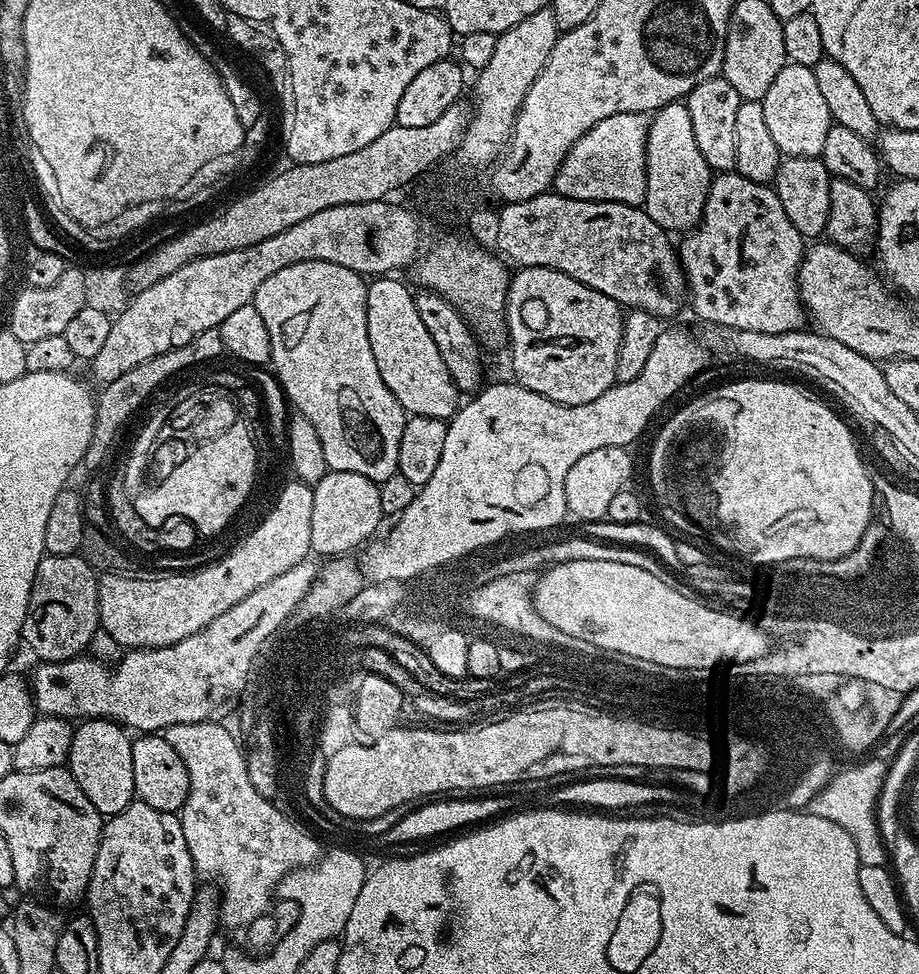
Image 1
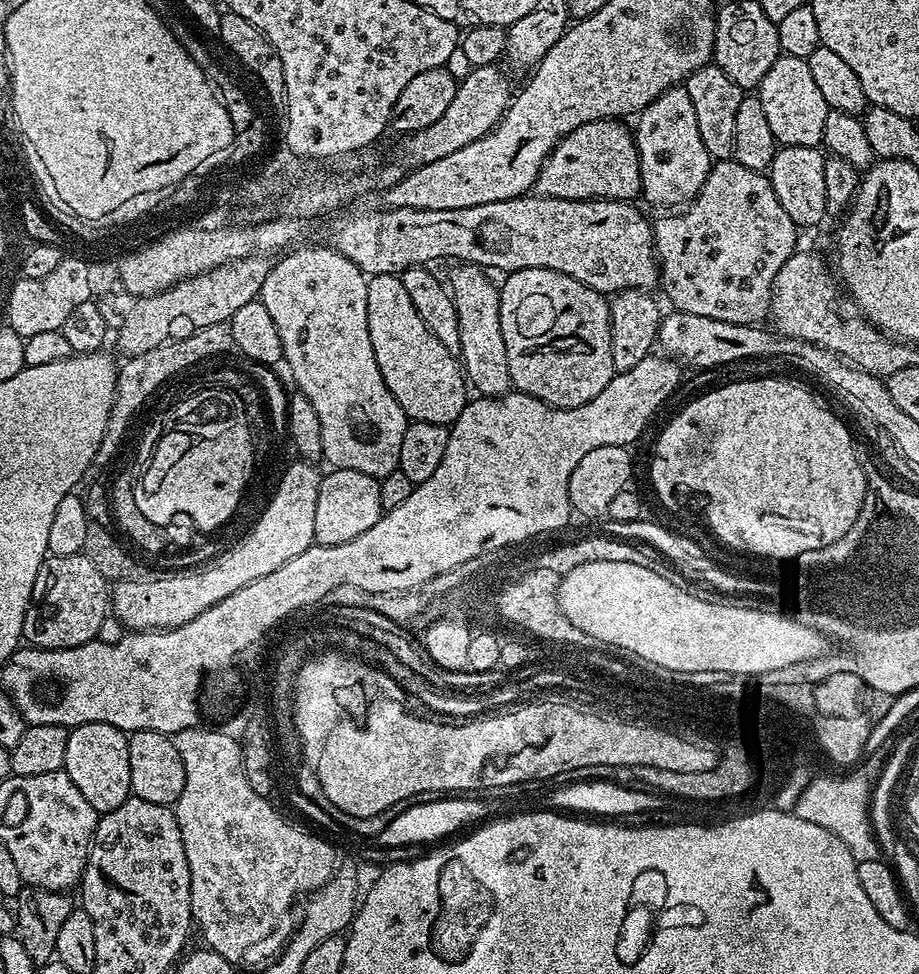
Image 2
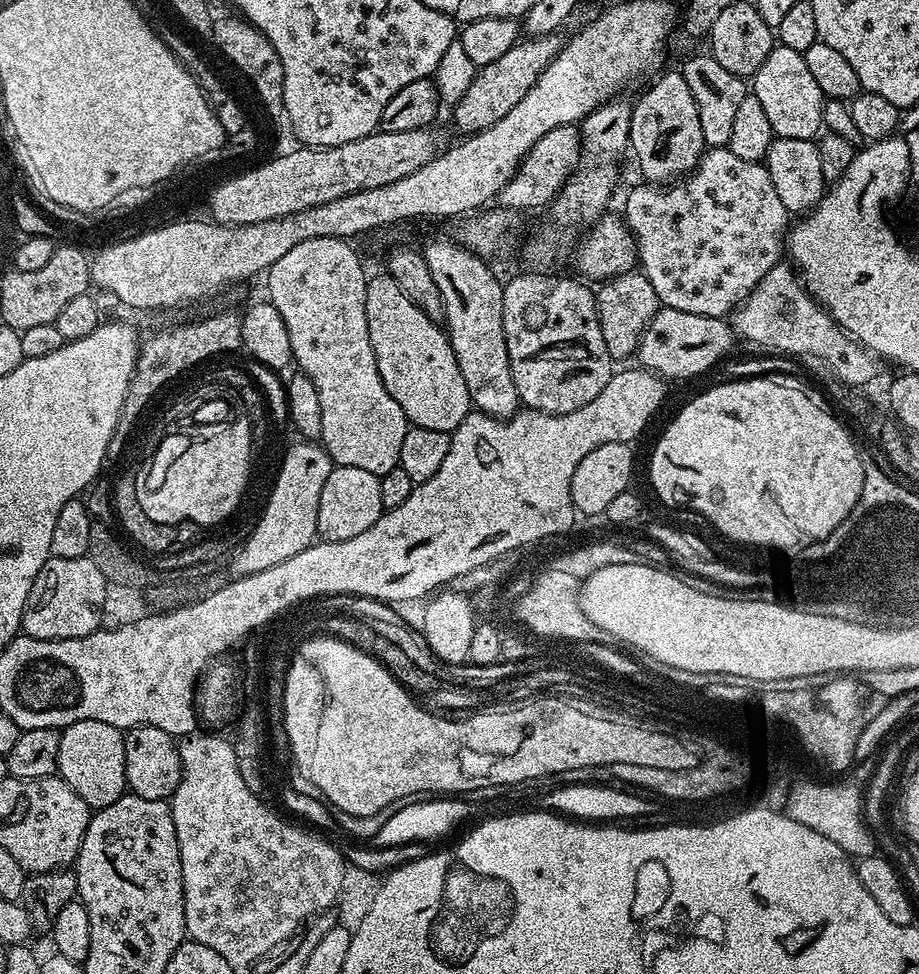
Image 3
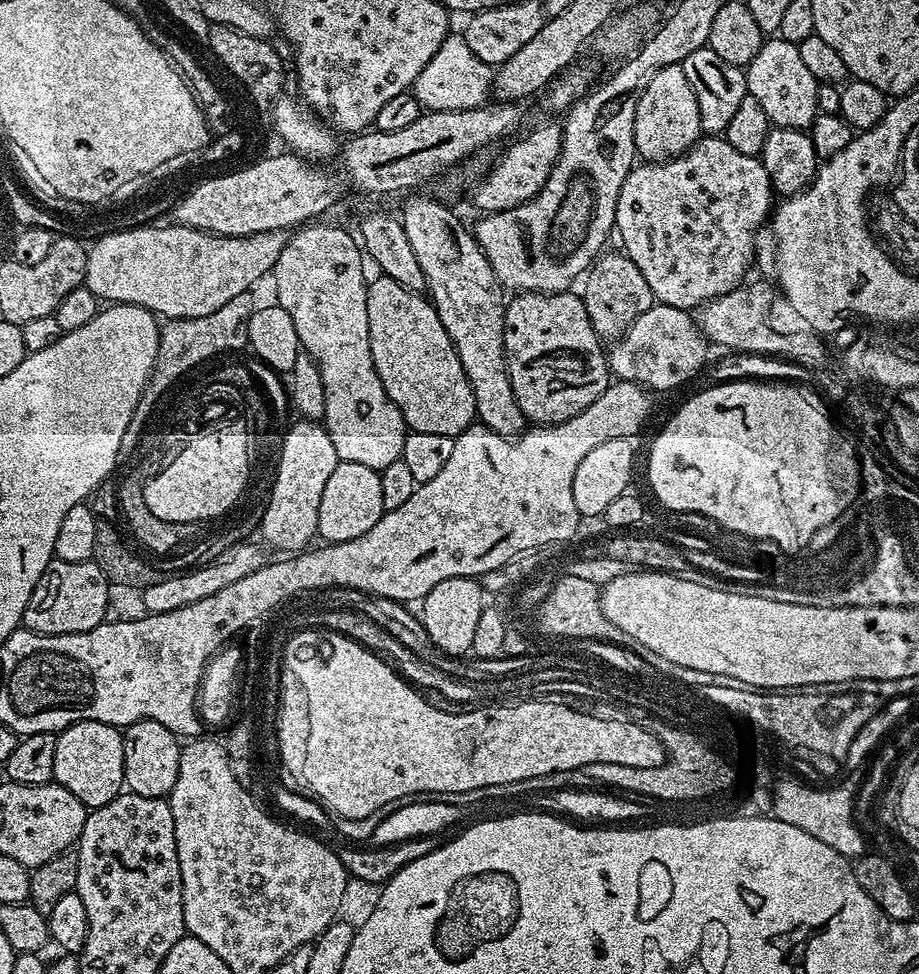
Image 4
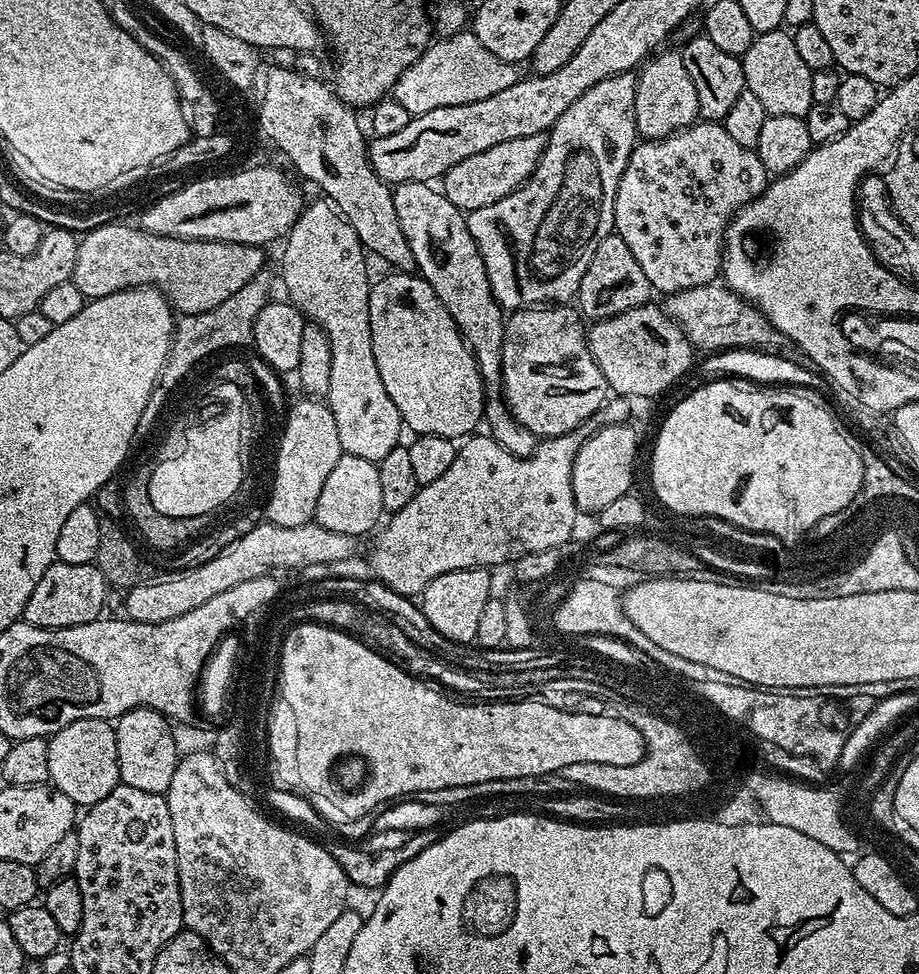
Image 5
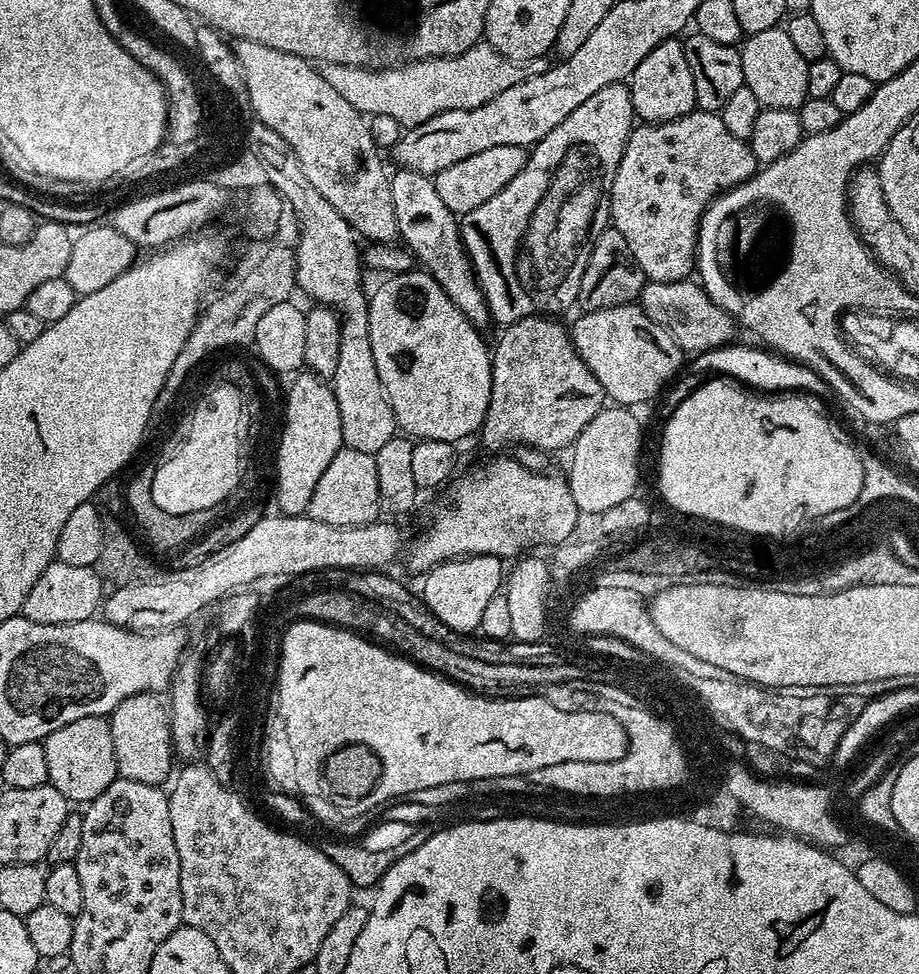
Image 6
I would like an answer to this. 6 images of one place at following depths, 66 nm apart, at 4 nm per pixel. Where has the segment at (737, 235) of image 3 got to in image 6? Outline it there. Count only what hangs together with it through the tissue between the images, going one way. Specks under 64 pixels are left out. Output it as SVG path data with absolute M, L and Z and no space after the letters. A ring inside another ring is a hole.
M693 110L662 125L637 123L614 174L611 227L626 238L634 262L649 281L691 277L698 264L698 237L711 200L744 186L739 184L752 180L757 172L751 143L734 138L717 113Z

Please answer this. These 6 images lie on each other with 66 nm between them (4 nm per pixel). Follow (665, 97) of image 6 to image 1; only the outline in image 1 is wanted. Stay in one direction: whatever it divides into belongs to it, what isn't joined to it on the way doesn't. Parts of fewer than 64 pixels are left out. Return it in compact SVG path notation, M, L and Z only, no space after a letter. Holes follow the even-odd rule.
M677 102L662 106L651 113L646 138L646 198L644 212L658 222L669 234L687 233L696 227L704 216L708 187L714 173L706 158L698 151L694 138L694 126L690 122L687 103Z

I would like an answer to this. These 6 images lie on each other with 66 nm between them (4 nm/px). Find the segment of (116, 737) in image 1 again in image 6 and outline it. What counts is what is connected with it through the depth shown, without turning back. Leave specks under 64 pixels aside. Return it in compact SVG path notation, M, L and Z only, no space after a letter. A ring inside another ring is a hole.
M103 716L78 718L78 722L54 730L54 734L47 736L42 743L46 750L46 767L50 770L48 783L70 802L90 802L118 778L110 723Z

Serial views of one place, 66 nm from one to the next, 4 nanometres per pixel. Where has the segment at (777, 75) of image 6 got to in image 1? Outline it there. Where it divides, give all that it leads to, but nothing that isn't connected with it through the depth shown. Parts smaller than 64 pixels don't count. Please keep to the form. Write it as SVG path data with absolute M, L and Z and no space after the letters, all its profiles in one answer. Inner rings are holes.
M785 64L782 70L778 70L778 78L770 82L770 90L766 90L762 101L762 110L766 114L766 127L770 129L780 153L785 157L820 157L826 142L826 130L830 130L834 121L811 68Z

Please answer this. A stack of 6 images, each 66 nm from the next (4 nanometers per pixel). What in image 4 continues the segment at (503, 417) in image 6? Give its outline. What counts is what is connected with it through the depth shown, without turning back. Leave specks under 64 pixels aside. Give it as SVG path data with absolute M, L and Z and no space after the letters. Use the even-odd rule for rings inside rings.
M522 292L507 301L504 336L510 384L522 414L536 426L582 414L610 383L605 345L586 314L583 295L574 293Z

